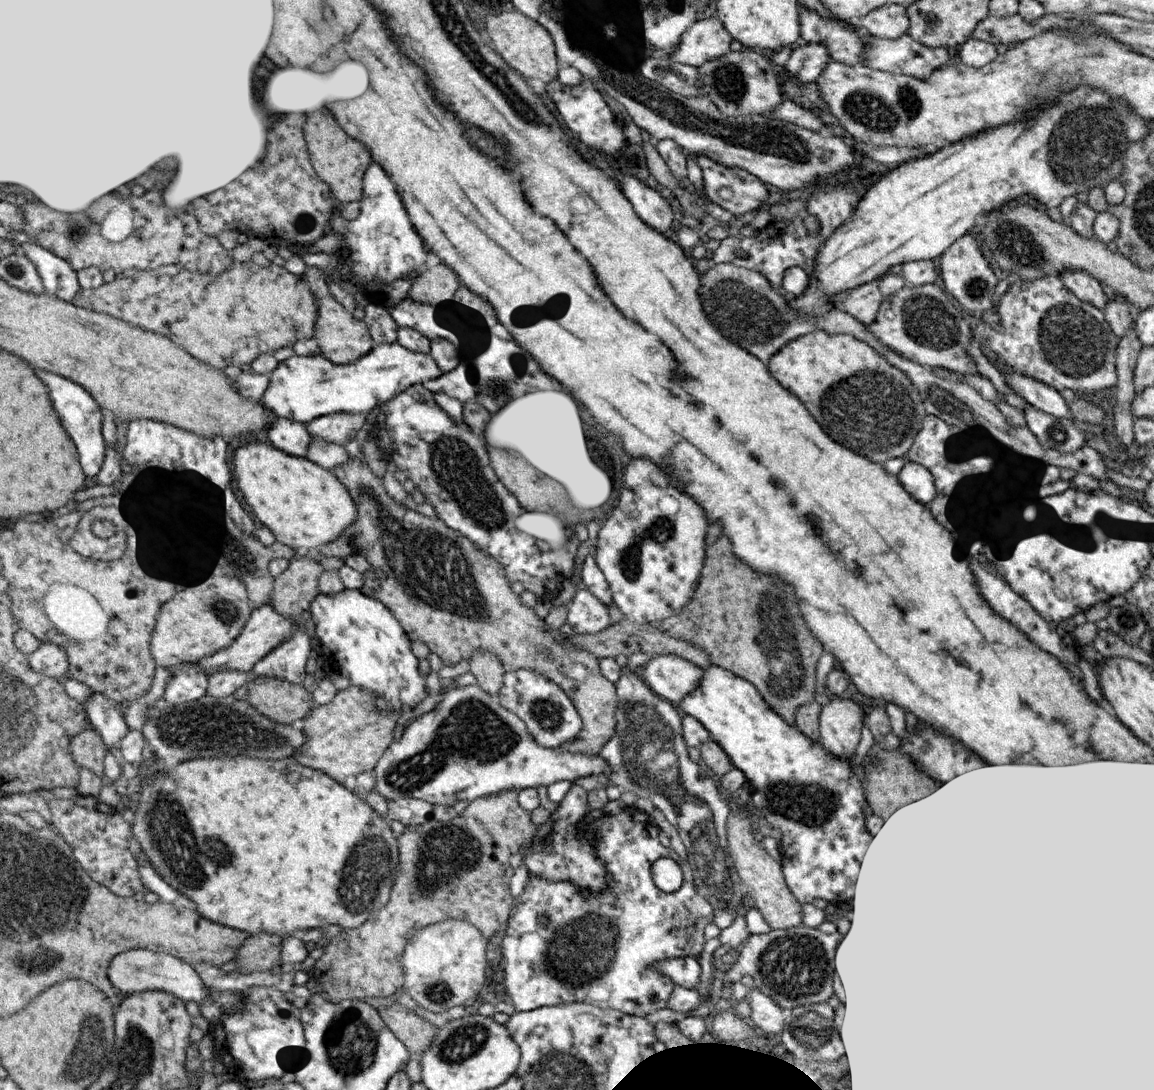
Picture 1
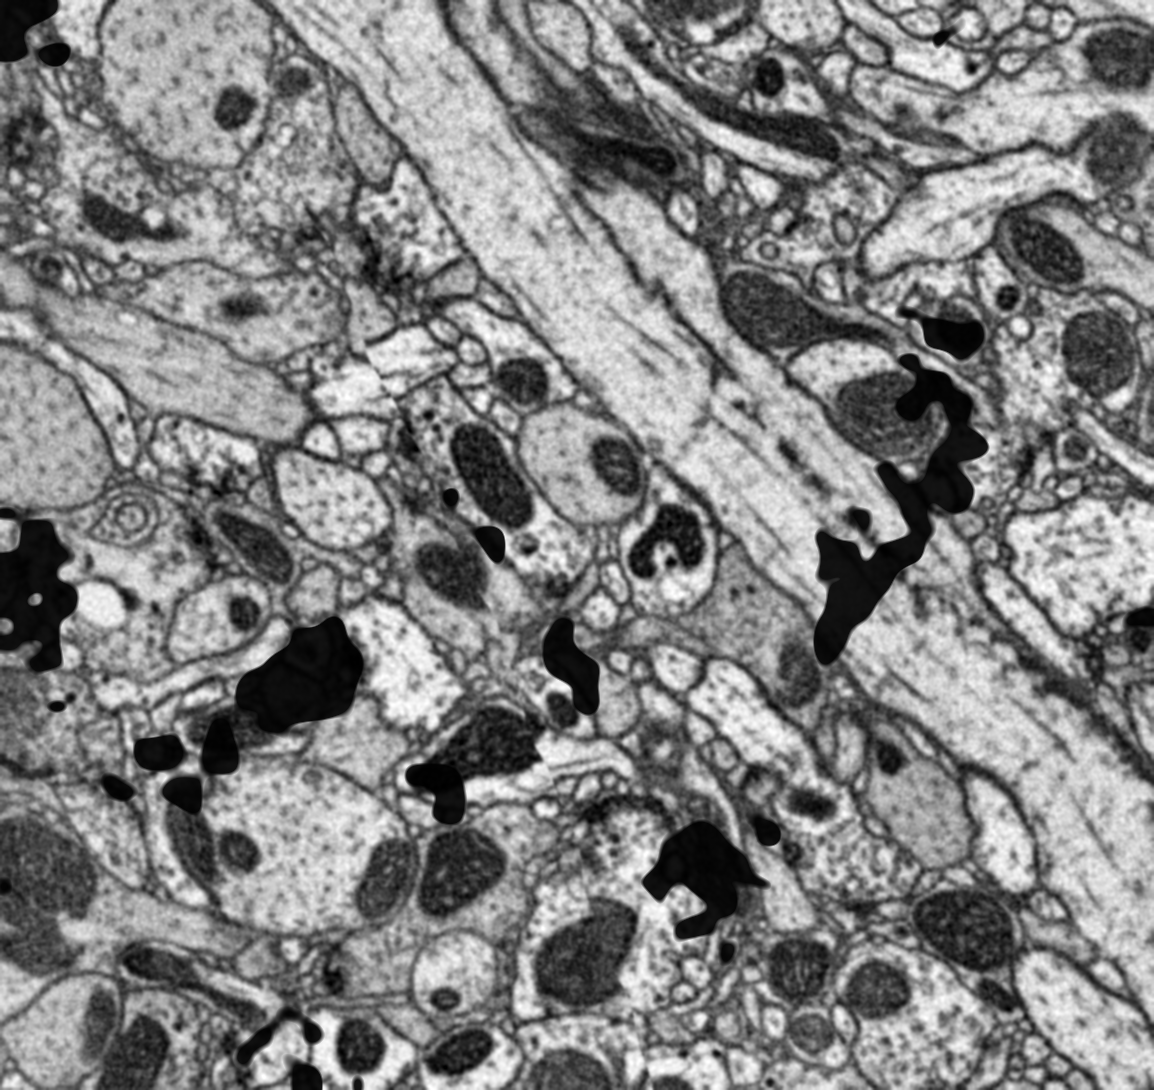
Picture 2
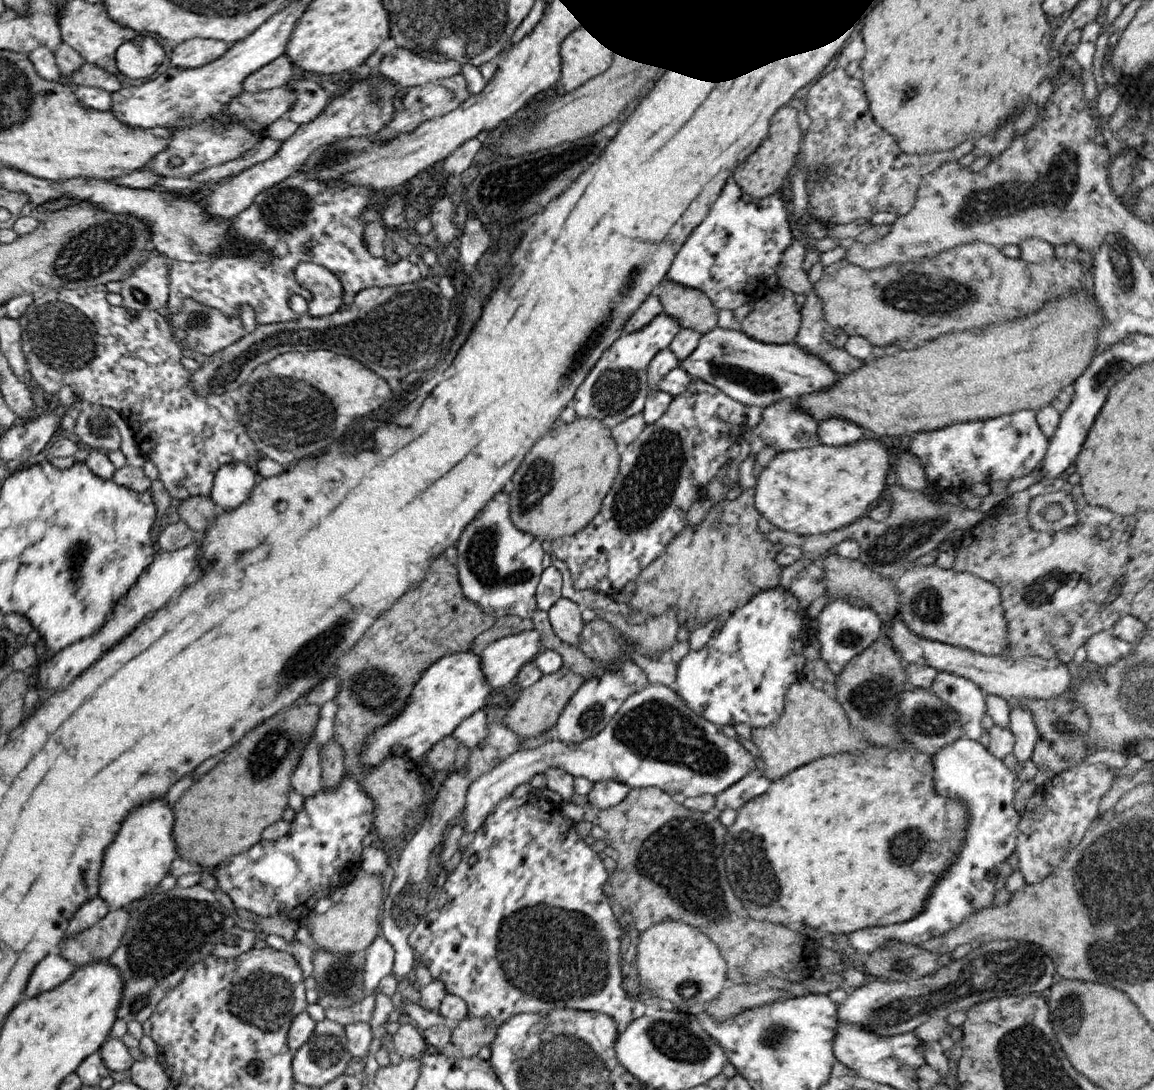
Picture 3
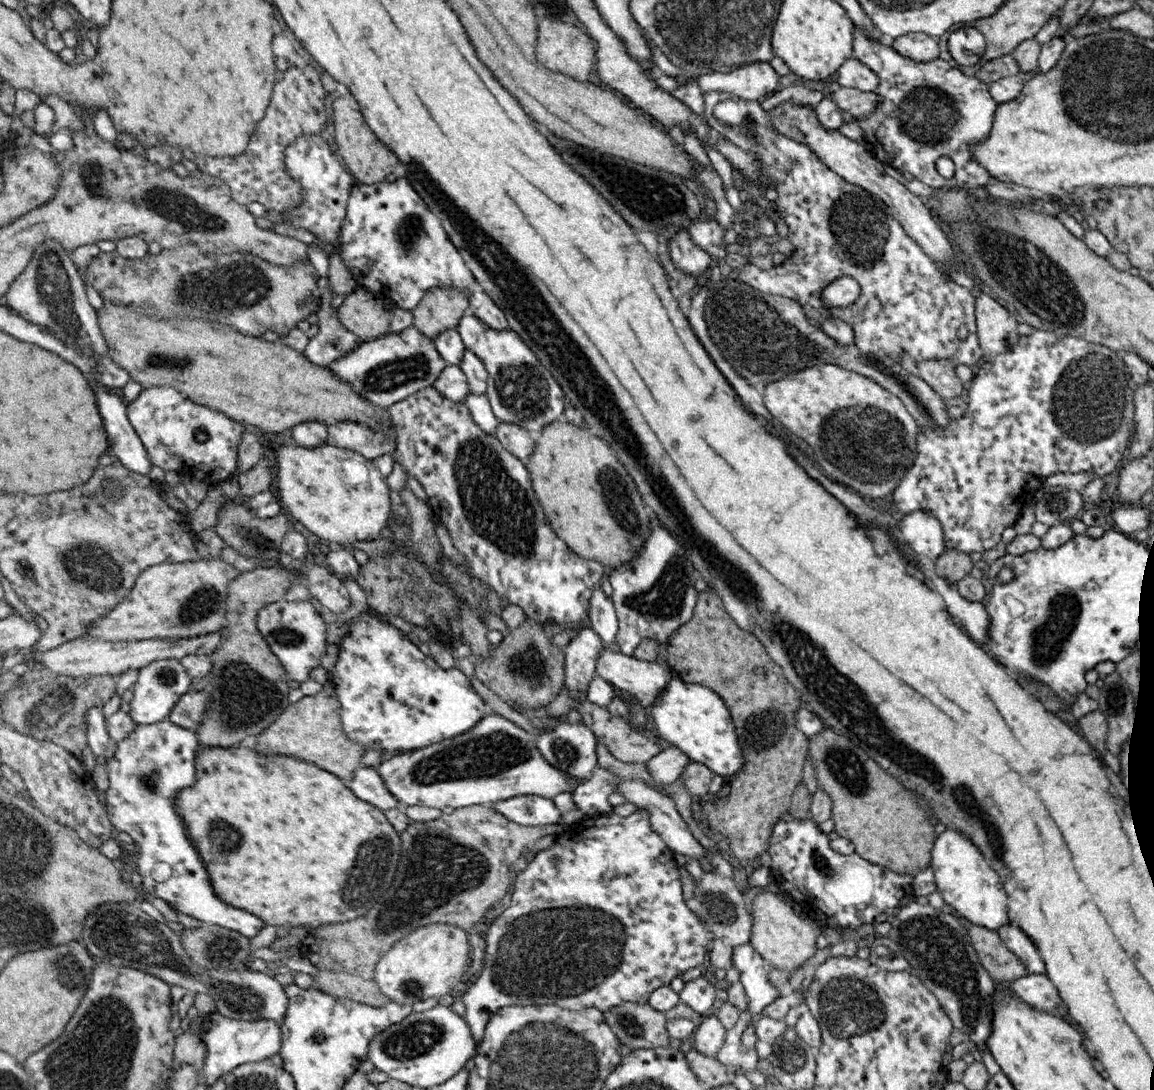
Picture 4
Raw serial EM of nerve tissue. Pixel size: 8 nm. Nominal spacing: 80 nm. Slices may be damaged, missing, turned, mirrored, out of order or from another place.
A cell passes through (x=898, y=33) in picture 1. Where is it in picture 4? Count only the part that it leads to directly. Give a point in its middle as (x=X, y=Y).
(x=917, y=48)

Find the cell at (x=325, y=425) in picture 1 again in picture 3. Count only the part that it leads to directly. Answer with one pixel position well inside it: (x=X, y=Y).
(x=784, y=428)

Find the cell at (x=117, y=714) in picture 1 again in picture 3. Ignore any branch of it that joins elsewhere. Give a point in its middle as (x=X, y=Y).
(x=1019, y=724)

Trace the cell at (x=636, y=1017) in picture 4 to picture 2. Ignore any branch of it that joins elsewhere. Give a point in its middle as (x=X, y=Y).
(x=669, y=1029)

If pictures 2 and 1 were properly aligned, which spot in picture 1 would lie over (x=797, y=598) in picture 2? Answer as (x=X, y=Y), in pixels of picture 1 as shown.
(x=779, y=599)

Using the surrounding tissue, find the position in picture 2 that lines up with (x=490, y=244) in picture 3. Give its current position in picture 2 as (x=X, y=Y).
(x=664, y=223)

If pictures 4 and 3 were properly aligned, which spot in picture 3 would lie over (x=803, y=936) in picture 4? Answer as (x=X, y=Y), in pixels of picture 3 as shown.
(x=317, y=930)

